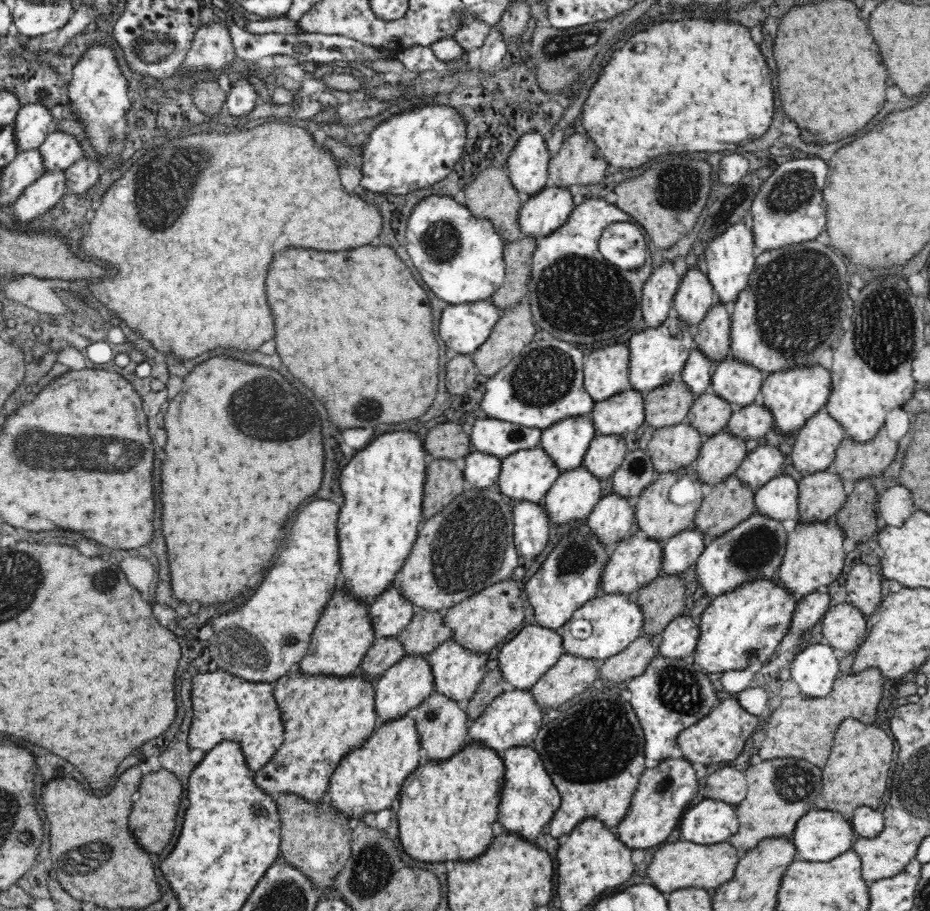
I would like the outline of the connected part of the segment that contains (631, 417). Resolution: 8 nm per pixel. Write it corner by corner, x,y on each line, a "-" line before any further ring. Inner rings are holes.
630,388
602,402
595,402
590,414
597,434
626,436
645,421
643,393

